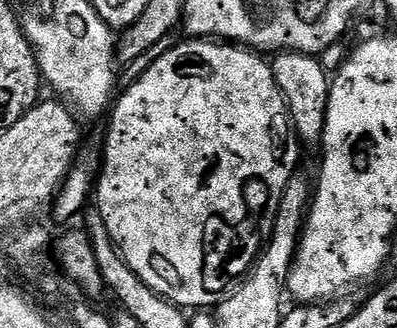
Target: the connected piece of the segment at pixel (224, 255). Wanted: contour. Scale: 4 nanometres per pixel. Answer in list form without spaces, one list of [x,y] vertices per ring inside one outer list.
[[[191,37],[186,40],[188,43],[175,43],[171,45],[168,51],[160,57],[157,61],[153,61],[152,65],[148,67],[148,71],[131,87],[126,88],[114,100],[113,106],[110,108],[109,116],[111,115],[111,124],[107,127],[107,144],[103,147],[103,172],[98,172],[97,175],[97,199],[99,195],[99,204],[97,210],[99,216],[105,221],[105,225],[111,234],[111,242],[118,247],[119,252],[123,254],[123,259],[129,265],[129,269],[133,269],[133,273],[145,285],[149,285],[149,289],[153,289],[161,297],[165,297],[170,303],[175,303],[178,307],[190,309],[190,307],[197,307],[193,309],[211,309],[223,302],[225,296],[252,270],[256,264],[256,260],[261,255],[261,241],[259,245],[259,227],[266,228],[269,221],[273,220],[278,211],[278,203],[281,201],[282,194],[285,193],[285,187],[290,181],[290,177],[297,171],[300,166],[299,150],[301,144],[296,136],[294,127],[291,126],[291,115],[287,111],[287,103],[283,99],[281,89],[277,85],[277,81],[271,72],[271,64],[262,54],[256,53],[248,48],[238,45],[228,45],[223,41],[208,41],[198,37]]]

